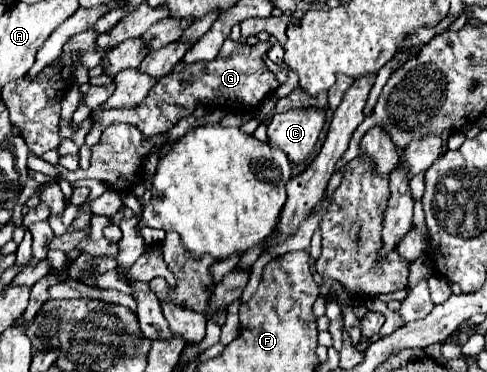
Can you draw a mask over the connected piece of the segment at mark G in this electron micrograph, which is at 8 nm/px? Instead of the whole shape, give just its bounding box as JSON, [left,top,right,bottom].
[90,38,280,136]

